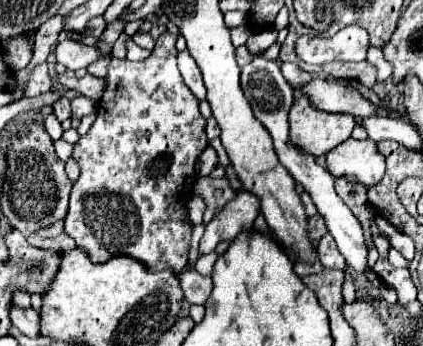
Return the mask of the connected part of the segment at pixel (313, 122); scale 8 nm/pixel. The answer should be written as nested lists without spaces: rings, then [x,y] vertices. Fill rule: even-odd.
[[[308,96],[296,98],[292,110],[290,110],[290,140],[292,144],[300,146],[312,156],[322,156],[328,154],[334,146],[350,138],[352,130],[356,126],[356,118],[348,116],[346,112],[320,112],[318,108],[312,108],[308,104]]]

